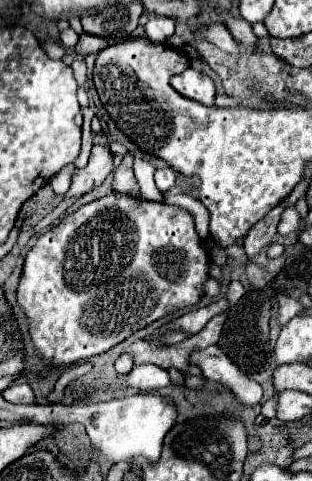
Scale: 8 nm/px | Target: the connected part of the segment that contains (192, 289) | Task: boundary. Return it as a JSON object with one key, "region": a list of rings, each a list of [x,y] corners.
{"region":[[[111,193],[111,195],[105,195],[97,201],[81,205],[77,211],[63,217],[53,229],[49,229],[45,235],[39,237],[39,241],[33,245],[33,249],[25,257],[23,275],[21,275],[19,289],[17,289],[17,299],[19,299],[19,305],[25,309],[25,313],[29,317],[29,333],[31,333],[35,349],[43,357],[43,361],[53,363],[53,365],[67,365],[67,363],[73,363],[73,361],[79,361],[79,359],[89,359],[93,355],[101,355],[101,353],[109,351],[111,347],[115,347],[117,343],[121,343],[123,339],[127,339],[129,335],[133,335],[135,331],[155,323],[157,319],[163,319],[163,317],[167,317],[167,315],[171,315],[179,309],[197,305],[205,297],[203,287],[205,287],[207,277],[209,277],[209,253],[203,247],[203,241],[199,239],[199,235],[195,231],[193,215],[189,211],[185,211],[181,207],[167,205],[167,203],[147,201],[147,199],[141,199],[141,197]]]}

